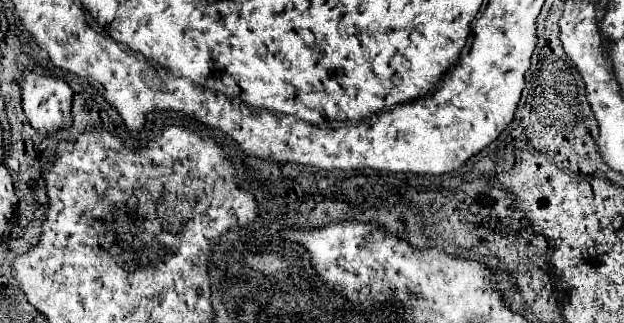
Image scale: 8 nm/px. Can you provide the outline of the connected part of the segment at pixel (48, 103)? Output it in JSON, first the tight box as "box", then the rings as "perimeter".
{"box":[21,73,73,137],"perimeter":[[[25,73],[21,89],[25,117],[41,135],[47,137],[59,129],[69,129],[73,125],[73,91],[65,81],[43,77],[39,73]]]}

